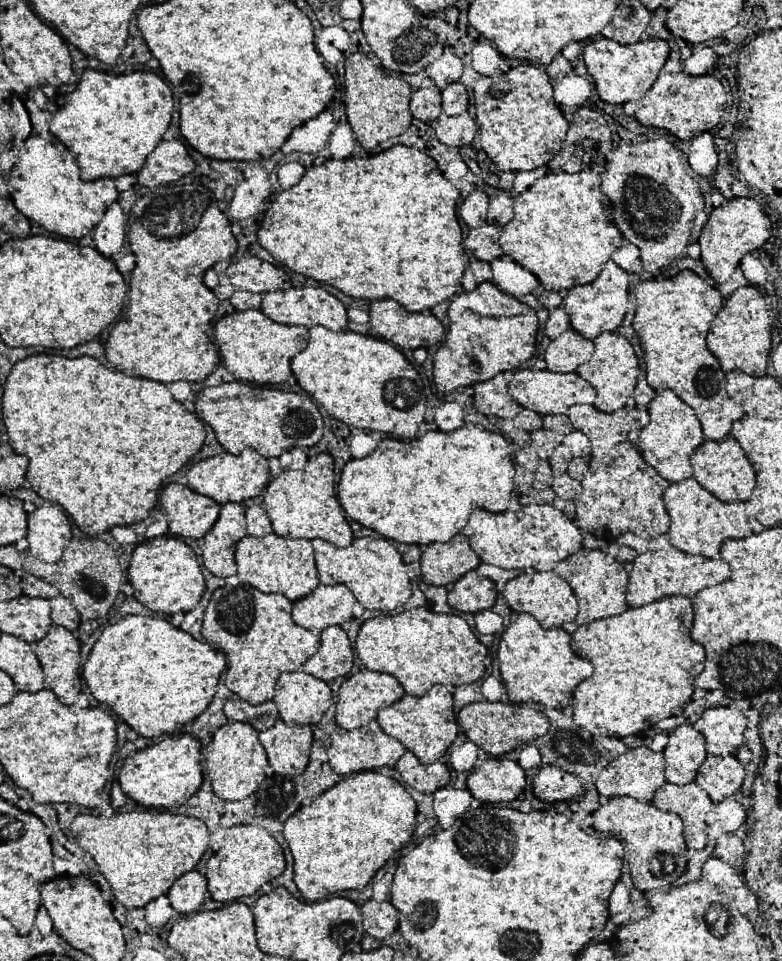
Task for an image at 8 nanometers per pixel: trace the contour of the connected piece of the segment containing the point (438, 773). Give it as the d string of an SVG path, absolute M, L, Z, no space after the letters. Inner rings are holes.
M404 752L404 756L396 764L396 770L400 778L416 792L429 796L437 789L445 787L450 780L450 772L442 761L433 762L423 769L410 752Z

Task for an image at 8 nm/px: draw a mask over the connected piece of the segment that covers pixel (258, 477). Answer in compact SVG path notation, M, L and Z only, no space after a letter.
M252 448L240 454L216 454L192 464L186 474L186 485L196 494L208 496L218 504L242 502L262 495L266 484L268 460L258 456Z

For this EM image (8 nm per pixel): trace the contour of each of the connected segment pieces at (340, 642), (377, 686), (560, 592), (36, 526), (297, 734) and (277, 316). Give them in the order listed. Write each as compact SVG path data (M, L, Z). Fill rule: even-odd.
M328 626L320 634L320 650L312 656L302 670L306 674L316 676L322 682L330 682L336 676L346 676L354 666L354 658L350 652L348 636L338 626Z
M362 668L354 672L350 678L342 682L336 696L335 722L338 728L354 730L364 726L376 716L376 710L380 706L390 706L392 702L400 700L404 696L404 688L398 684L398 680L384 672L374 672L368 668Z
M524 570L522 574L508 580L508 584L502 592L502 600L508 608L512 608L516 612L526 612L526 614L536 616L542 628L566 626L576 618L576 610L578 610L572 588L556 574L540 572L540 570Z
M49 502L40 506L28 520L28 550L42 562L58 562L66 542L71 538L68 518L62 510Z
M280 720L272 728L262 730L258 740L264 746L266 758L276 774L296 776L306 770L312 742L312 734L306 726L284 724Z
M280 288L266 292L262 294L262 312L278 324L294 324L306 328L324 326L334 332L342 332L348 324L344 304L324 288Z

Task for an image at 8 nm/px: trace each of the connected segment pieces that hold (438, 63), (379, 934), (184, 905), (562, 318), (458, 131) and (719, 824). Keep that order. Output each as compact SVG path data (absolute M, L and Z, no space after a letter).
M446 50L438 60L434 60L434 64L426 68L426 76L438 90L444 90L448 84L458 82L462 72L464 72L464 60L450 50Z
M370 900L364 908L362 908L364 916L366 916L366 932L376 938L376 940L386 940L388 936L392 936L392 932L396 930L396 918L394 918L394 908L390 902L378 902L378 900Z
M192 870L180 876L168 892L170 904L176 914L194 914L200 910L202 902L206 900L206 878L202 872Z
M556 308L549 314L545 323L545 334L548 338L558 338L562 332L570 328L569 316L564 312L564 308Z
M468 114L442 118L436 126L436 138L444 146L468 146L476 134L476 124Z
M732 798L716 802L712 806L712 810L704 816L704 822L708 826L708 836L717 834L716 837L718 837L718 834L720 837L724 833L736 832L738 826L742 824L742 820L744 820L744 810Z

